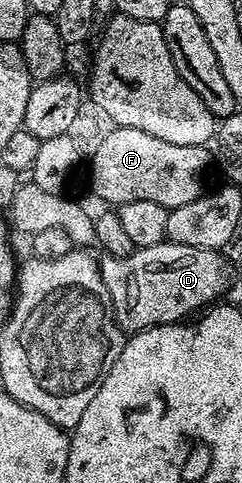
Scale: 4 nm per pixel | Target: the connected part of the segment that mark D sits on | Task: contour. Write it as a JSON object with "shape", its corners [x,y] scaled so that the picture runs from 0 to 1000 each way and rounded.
{"shape":[[[694,497],[674,499],[665,507],[558,513],[554,524],[525,532],[426,530],[413,540],[421,584],[430,594],[446,594],[471,658],[504,679],[508,692],[550,694],[587,681],[624,681],[649,673],[752,669],[798,658],[822,644],[880,634],[905,621],[897,615],[934,598],[934,549],[917,542],[917,530],[897,516],[760,511]]]}

